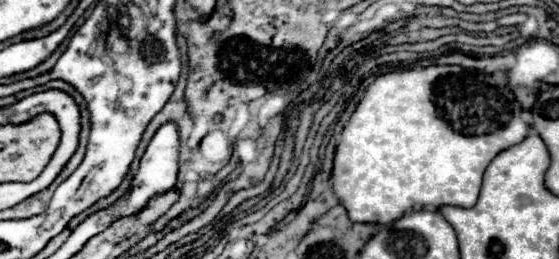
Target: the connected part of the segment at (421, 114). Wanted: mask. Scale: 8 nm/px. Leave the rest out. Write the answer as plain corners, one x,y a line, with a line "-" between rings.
427,66
427,68
415,68
415,70
399,70
377,76
369,88
365,90
365,96
357,104
355,112
351,114
347,126
341,132
341,142
335,150
333,158
333,190
339,198
339,204
347,210
347,216
353,222
371,222
371,224
391,224
393,220
399,220
405,212
419,206
463,206
471,208
477,202
479,190
481,190
481,178
487,168
487,164
507,146
519,144
529,132
529,126
521,120
521,104
517,104
515,96
509,92
507,86
491,86
477,78
475,70
467,70
461,66

